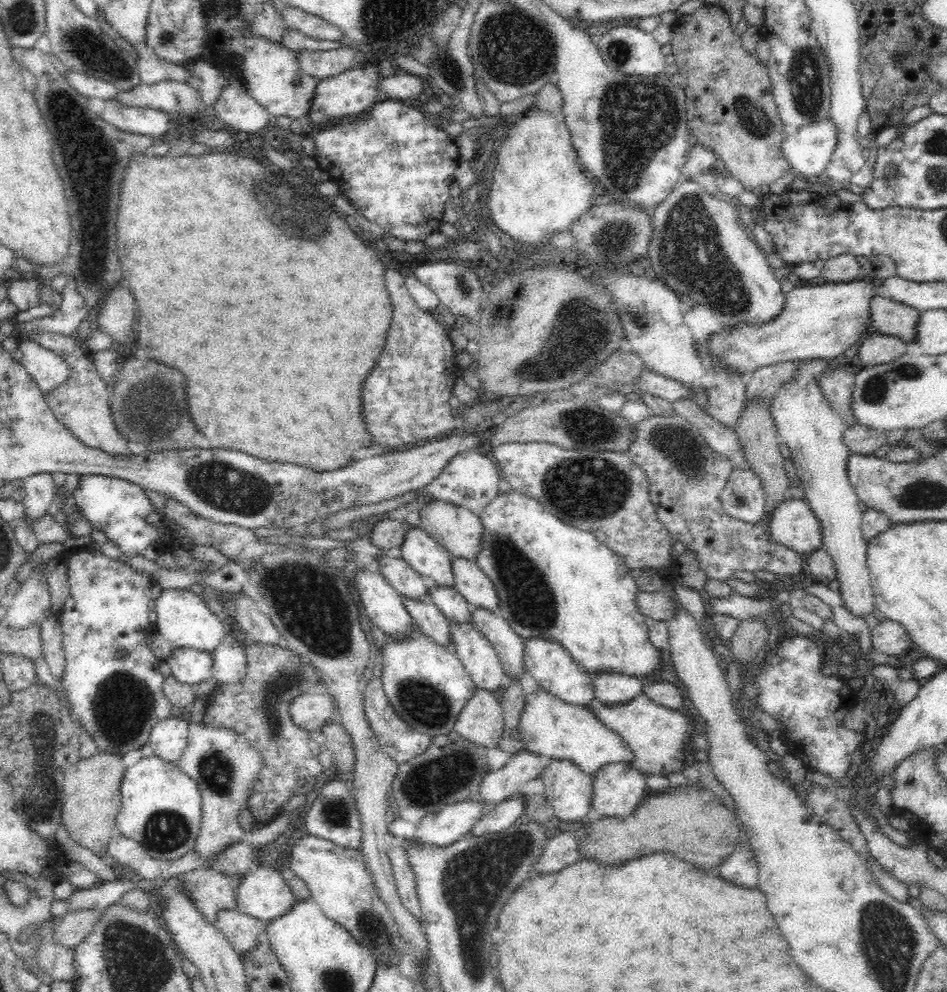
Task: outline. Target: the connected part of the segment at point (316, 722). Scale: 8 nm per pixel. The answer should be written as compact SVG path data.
M302 692L292 698L288 713L294 725L309 733L318 732L326 722L338 721L334 699L328 693L320 695Z

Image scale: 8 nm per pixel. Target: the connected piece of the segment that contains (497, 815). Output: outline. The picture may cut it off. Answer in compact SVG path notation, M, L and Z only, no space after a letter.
M524 797L504 800L484 813L467 834L470 834L470 837L479 837L506 830L515 822L523 820L523 812Z

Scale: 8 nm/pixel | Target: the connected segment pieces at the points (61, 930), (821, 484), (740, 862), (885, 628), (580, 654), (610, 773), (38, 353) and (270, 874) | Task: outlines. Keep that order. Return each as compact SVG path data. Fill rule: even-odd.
M94 909L68 911L56 925L54 941L72 950L84 941L100 918Z
M828 359L805 360L805 365L799 370L799 373L783 386L784 396L770 400L770 411L772 411L772 417L774 417L774 423L776 423L778 440L790 449L793 464L796 466L805 494L804 499L820 521L822 549L830 555L833 567L836 569L836 580L839 584L838 592L840 593L840 599L842 599L842 605L852 615L865 621L868 616L879 617L879 613L876 610L875 593L867 567L867 544L861 531L862 511L858 507L858 495L849 482L847 474L847 461L851 452L842 443L842 434L849 426L833 411L829 402L824 399L822 391L818 388L818 383L816 383L816 376L820 376L824 370L828 370L828 366L830 366Z
M748 848L733 852L722 864L717 865L720 876L744 888L758 886L758 863Z
M881 618L881 622L871 632L873 648L890 656L906 656L911 641L905 626L890 619Z
M514 489L509 492L498 492L486 504L484 510L478 514L478 518L482 523L483 532L481 546L473 560L492 581L497 590L496 595L498 595L498 613L507 620L514 632L518 633L523 639L538 637L559 642L570 653L576 664L579 664L580 668L586 670L590 676L594 674L594 671L620 670L623 671L624 675L634 676L641 680L650 676L650 674L654 674L656 670L660 670L662 658L659 654L661 652L656 647L652 647L652 643L648 639L648 625L645 623L644 615L638 612L636 601L634 601L639 590L634 583L634 577L630 574L631 569L627 567L621 556L614 553L610 547L602 545L589 531L566 524L566 522L560 520L560 517L548 512L548 509L544 508L544 505L540 504L538 500L526 496L523 492L516 492Z
M628 762L604 764L593 775L591 805L603 817L628 816L647 791L645 774Z
M18 341L18 344L23 354L21 363L40 387L42 395L48 395L54 388L68 382L70 368L61 354L32 341Z
M260 863L256 870L248 870L236 887L237 911L257 920L275 920L298 902L274 863Z

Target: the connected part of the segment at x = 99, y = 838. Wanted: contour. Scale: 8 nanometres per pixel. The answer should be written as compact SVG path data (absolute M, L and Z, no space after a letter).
M95 753L87 759L79 759L68 767L64 773L63 780L63 804L60 814L64 829L68 836L78 845L92 850L92 852L107 861L109 858L108 843L116 830L116 817L121 807L120 786L125 773L122 765L122 757L110 753Z

